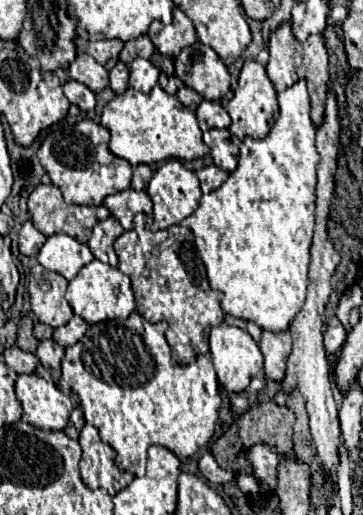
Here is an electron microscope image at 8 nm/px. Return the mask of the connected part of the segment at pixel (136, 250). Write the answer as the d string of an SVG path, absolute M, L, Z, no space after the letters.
M170 226L160 232L134 228L114 242L114 250L120 260L118 270L132 280L136 312L148 322L168 322L166 342L172 348L174 360L186 364L192 356L208 354L210 328L224 320L220 308L222 294L208 284L204 262L194 244L194 234L182 226Z

